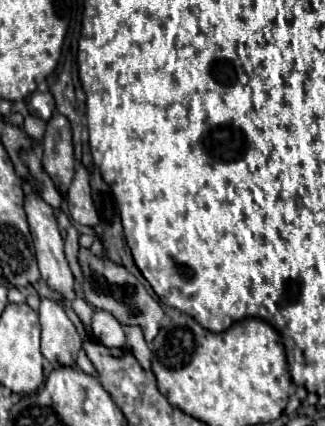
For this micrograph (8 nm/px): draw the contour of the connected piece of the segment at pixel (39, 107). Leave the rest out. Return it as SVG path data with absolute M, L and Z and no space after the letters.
M37 90L29 98L29 106L31 106L31 112L35 112L35 116L49 120L53 110L55 110L55 98L51 92L39 92Z

